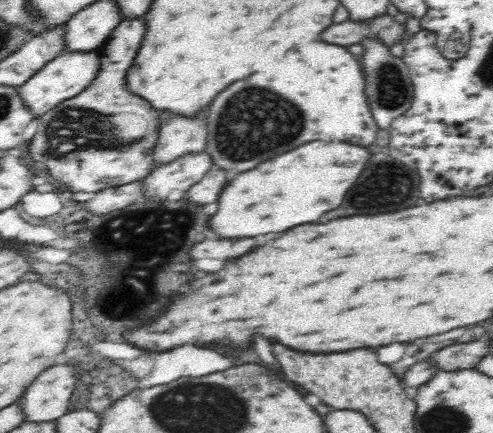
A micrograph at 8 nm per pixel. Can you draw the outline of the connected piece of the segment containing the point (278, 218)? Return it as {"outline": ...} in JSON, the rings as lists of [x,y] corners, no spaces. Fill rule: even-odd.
{"outline":[[[308,142],[288,154],[262,162],[226,186],[220,196],[220,210],[212,218],[212,228],[222,238],[248,238],[316,222],[322,214],[336,210],[344,202],[348,190],[368,168],[370,158],[372,154],[366,146]]]}

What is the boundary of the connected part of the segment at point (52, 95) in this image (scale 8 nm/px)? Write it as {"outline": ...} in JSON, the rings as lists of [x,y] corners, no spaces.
{"outline":[[[103,47],[92,50],[64,51],[52,62],[46,63],[31,79],[21,85],[19,91],[37,117],[46,114],[61,102],[83,93],[98,77],[103,67]]]}

